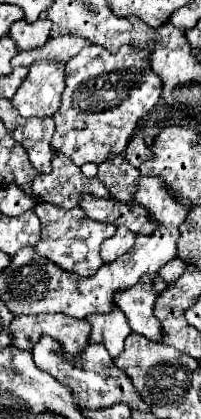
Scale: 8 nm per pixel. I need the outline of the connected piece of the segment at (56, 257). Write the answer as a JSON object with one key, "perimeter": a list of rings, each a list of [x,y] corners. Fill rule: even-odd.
{"perimeter":[[[38,203],[34,211],[42,223],[42,239],[36,247],[36,251],[42,257],[56,263],[62,271],[76,273],[80,277],[90,277],[104,265],[104,261],[100,257],[100,243],[114,235],[114,231],[116,231],[114,225],[92,221],[78,207],[70,209],[70,211],[62,211],[50,203]]]}

